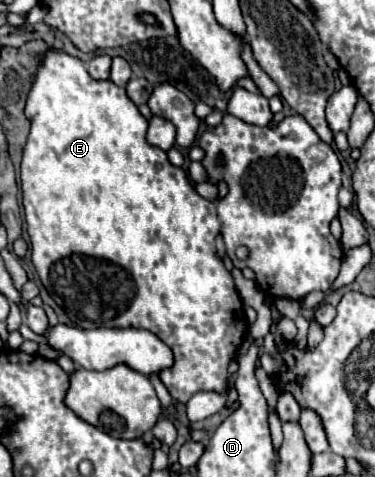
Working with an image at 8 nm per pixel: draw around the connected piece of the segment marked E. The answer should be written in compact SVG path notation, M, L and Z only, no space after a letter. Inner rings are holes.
M50 48L40 54L40 62L36 72L32 74L32 88L26 98L24 108L26 118L30 120L30 134L24 146L22 154L22 166L20 166L20 180L22 180L22 204L26 212L26 224L28 224L28 236L32 242L32 262L36 266L36 272L46 286L48 294L60 304L68 318L80 326L80 328L144 328L154 332L164 344L168 344L174 352L174 366L160 374L160 380L168 388L174 400L188 402L188 398L200 390L204 392L222 392L226 386L226 374L228 374L228 362L236 354L238 346L244 340L246 334L246 318L244 312L240 312L242 300L236 292L232 274L224 268L222 260L216 256L214 250L214 238L220 234L220 220L216 214L216 204L204 200L194 192L194 186L190 186L190 180L182 168L176 168L168 162L168 156L164 150L154 148L146 142L146 130L148 120L140 114L136 104L128 98L126 90L112 80L94 80L84 62L64 50Z

